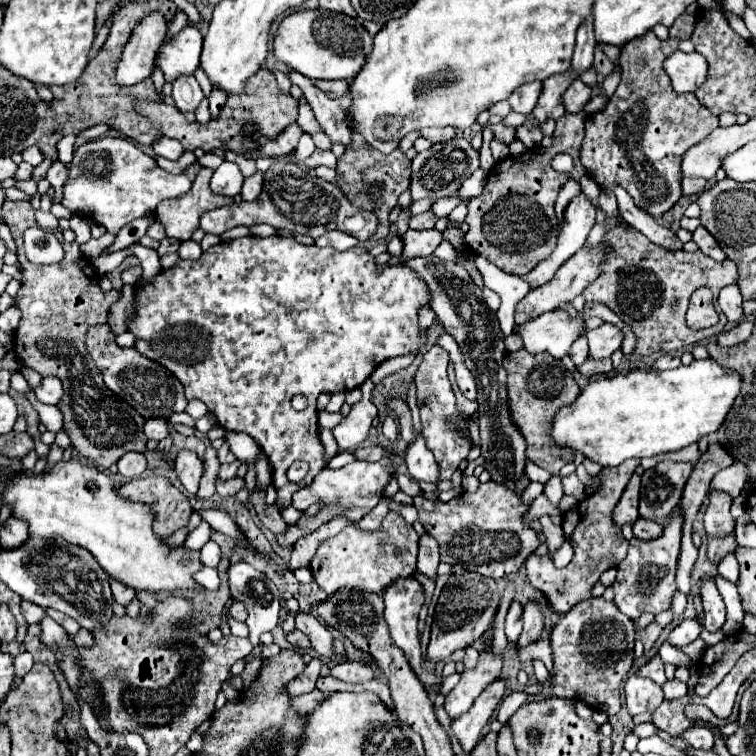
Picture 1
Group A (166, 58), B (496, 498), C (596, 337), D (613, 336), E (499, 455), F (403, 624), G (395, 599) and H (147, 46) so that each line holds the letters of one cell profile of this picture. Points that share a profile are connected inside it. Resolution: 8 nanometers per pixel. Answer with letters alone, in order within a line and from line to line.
A
B
C D
E
F G
H

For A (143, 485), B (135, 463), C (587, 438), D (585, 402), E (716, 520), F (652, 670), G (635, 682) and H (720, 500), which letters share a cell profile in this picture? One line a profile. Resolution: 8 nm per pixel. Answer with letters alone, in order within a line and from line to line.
A
B
C D
E H
F
G

